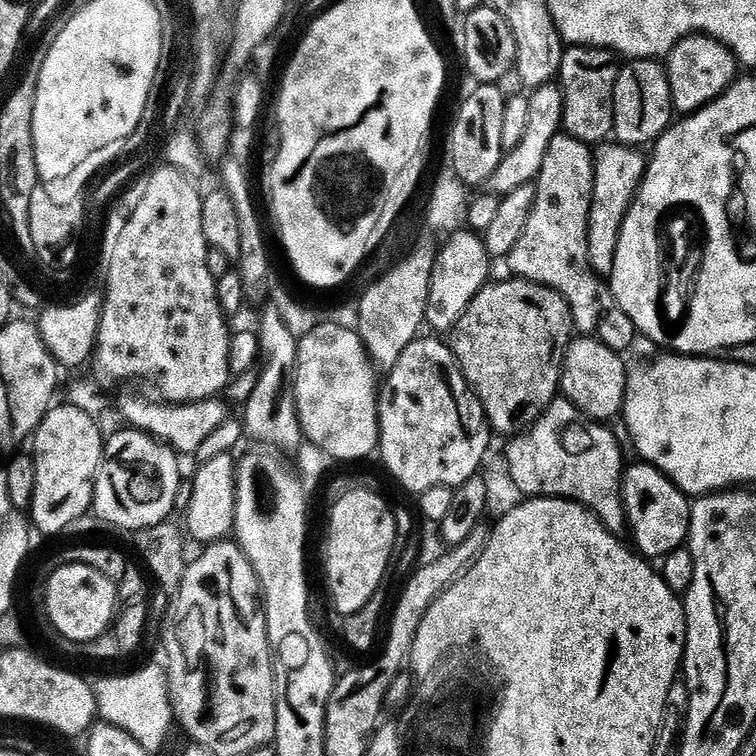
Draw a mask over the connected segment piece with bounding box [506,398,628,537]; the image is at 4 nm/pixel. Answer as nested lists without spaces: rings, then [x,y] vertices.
[[[557,398],[552,405],[535,420],[527,430],[511,437],[507,441],[508,458],[506,457],[506,473],[512,479],[512,484],[521,492],[521,497],[535,498],[549,496],[559,500],[573,500],[587,508],[615,536],[623,537],[628,526],[628,516],[624,512],[624,493],[622,481],[626,461],[620,453],[620,444],[611,432],[609,425],[604,422],[589,420],[581,416],[580,411],[568,400]]]

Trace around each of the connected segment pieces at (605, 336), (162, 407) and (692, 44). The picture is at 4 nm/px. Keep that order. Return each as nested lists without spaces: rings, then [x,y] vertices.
[[[561,134],[554,138],[554,142],[550,142],[550,150],[546,154],[546,162],[542,162],[542,170],[539,176],[534,181],[534,187],[536,189],[536,200],[532,203],[532,212],[528,215],[528,221],[526,226],[522,230],[522,238],[518,238],[518,246],[514,246],[514,250],[506,258],[506,264],[513,277],[521,280],[529,280],[535,284],[541,284],[547,288],[553,288],[559,296],[561,296],[565,302],[568,303],[568,309],[572,311],[572,323],[575,331],[580,336],[591,336],[593,340],[600,340],[606,346],[610,346],[610,350],[619,352],[621,354],[627,353],[627,348],[630,349],[637,343],[638,333],[634,322],[630,318],[630,314],[626,314],[626,311],[622,310],[622,307],[615,300],[615,296],[612,293],[611,287],[598,275],[597,272],[590,266],[590,254],[588,253],[588,219],[590,218],[590,206],[592,205],[592,191],[594,190],[594,152],[589,145],[584,144],[578,138],[569,136],[567,134]]]
[[[144,396],[122,397],[120,412],[124,415],[123,423],[127,427],[136,428],[139,432],[153,436],[177,454],[185,454],[184,452],[194,454],[202,442],[230,418],[230,412],[220,398],[199,400],[196,404],[169,404],[156,400],[147,400]]]
[[[687,36],[685,40],[678,42],[674,46],[674,50],[666,57],[666,67],[670,82],[670,94],[672,95],[672,107],[680,114],[699,112],[710,101],[718,99],[726,89],[732,87],[738,76],[736,73],[736,68],[738,69],[736,55],[725,44],[709,36]]]

